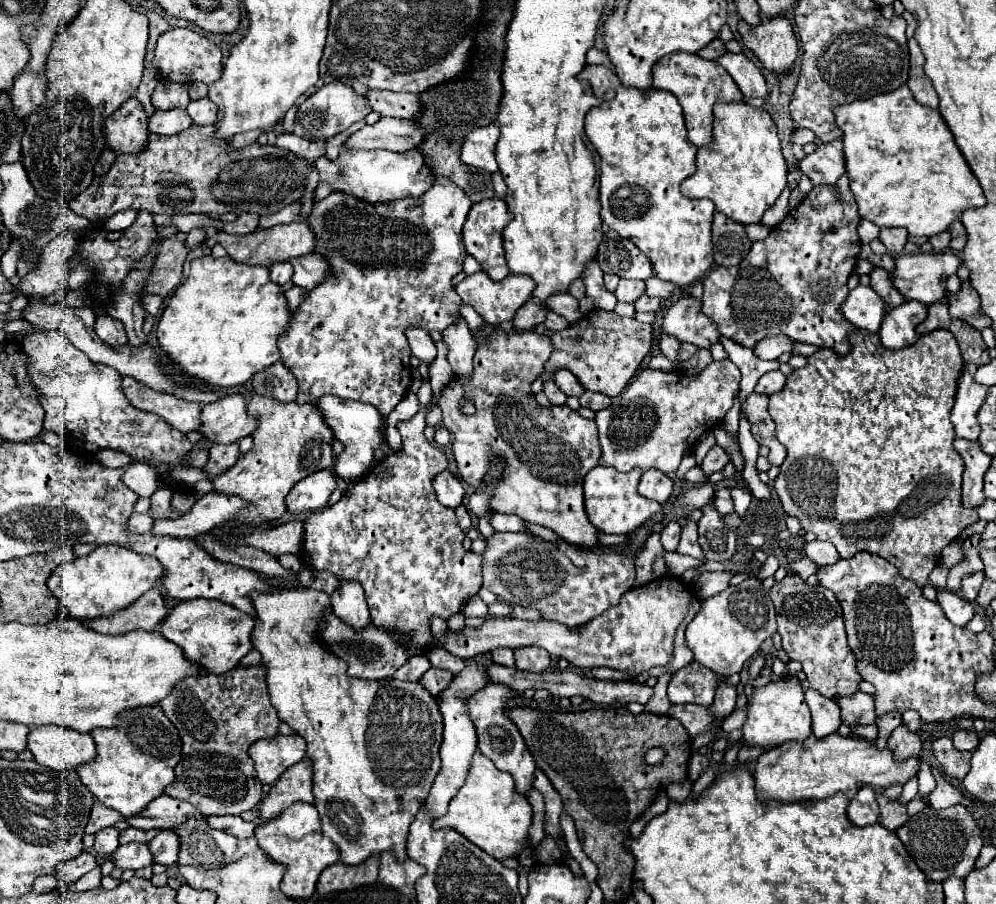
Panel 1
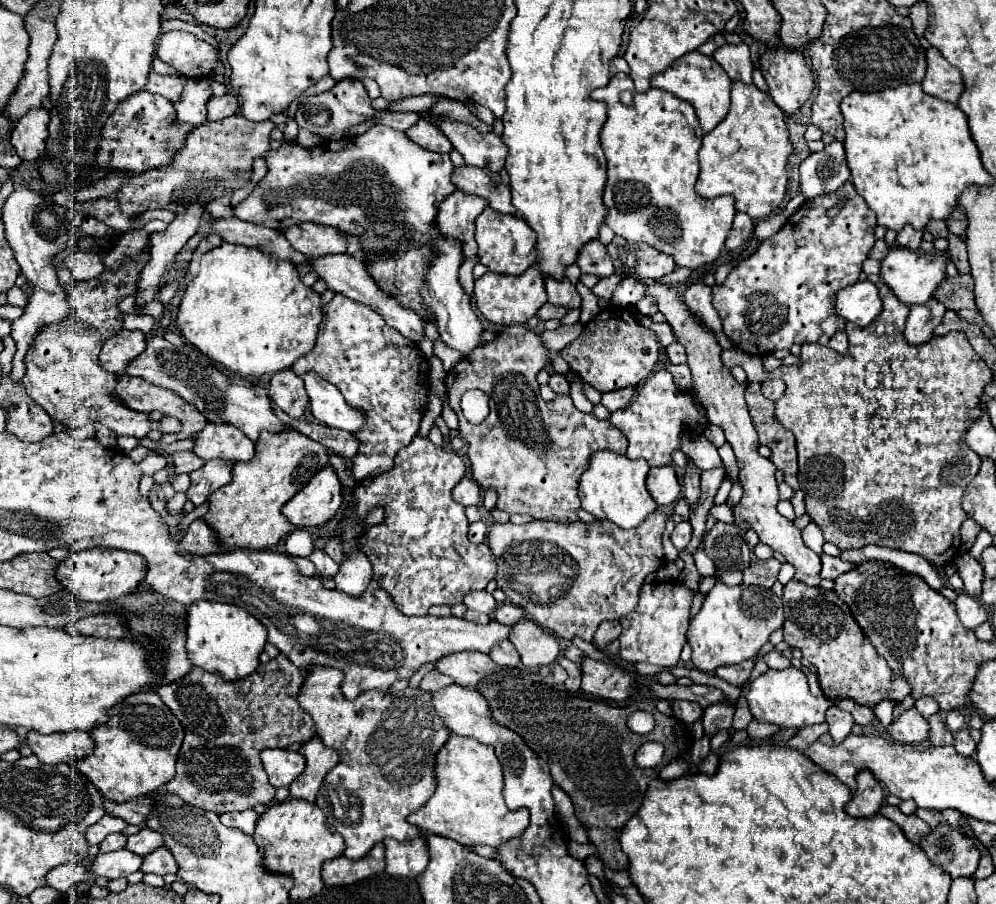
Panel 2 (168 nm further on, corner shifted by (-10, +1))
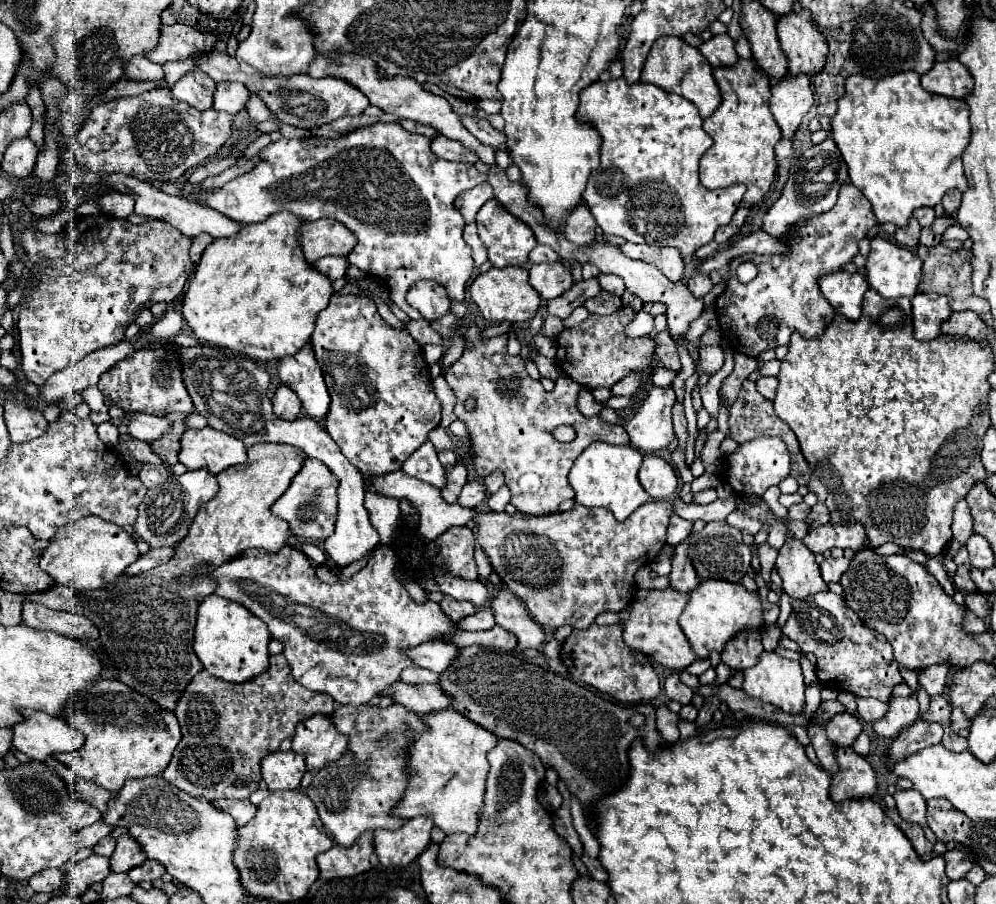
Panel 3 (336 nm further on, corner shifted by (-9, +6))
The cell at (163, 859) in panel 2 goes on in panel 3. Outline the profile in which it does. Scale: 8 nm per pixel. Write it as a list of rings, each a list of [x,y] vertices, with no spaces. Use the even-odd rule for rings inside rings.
[[[147,859],[147,861],[143,861],[137,869],[131,869],[127,875],[131,877],[133,883],[139,883],[139,881],[153,881],[153,879],[159,879],[163,873],[165,873],[165,867],[161,867],[159,861]]]

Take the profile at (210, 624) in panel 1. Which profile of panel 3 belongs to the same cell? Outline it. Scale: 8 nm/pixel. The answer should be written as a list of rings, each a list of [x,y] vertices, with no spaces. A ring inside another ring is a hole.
[[[207,595],[197,611],[197,625],[195,625],[195,653],[203,667],[223,681],[243,683],[253,679],[255,675],[263,673],[269,667],[269,653],[267,643],[271,635],[267,627],[249,613],[243,605],[223,599],[219,595]]]

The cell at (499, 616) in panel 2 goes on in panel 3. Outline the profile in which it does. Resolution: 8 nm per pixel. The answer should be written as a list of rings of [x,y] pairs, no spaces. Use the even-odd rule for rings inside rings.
[[[485,605],[481,611],[477,611],[471,617],[465,617],[463,621],[459,621],[459,625],[467,631],[481,631],[481,629],[491,629],[495,625],[495,617],[493,617],[493,609],[489,605]]]

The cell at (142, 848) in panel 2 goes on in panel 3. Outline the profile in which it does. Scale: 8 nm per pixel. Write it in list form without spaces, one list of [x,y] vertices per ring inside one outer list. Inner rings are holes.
[[[125,833],[117,839],[117,847],[111,855],[111,861],[113,861],[111,869],[115,873],[127,873],[129,869],[141,865],[141,861],[145,861],[145,859],[147,859],[147,855],[143,853],[139,841],[135,837],[131,837],[129,833]]]

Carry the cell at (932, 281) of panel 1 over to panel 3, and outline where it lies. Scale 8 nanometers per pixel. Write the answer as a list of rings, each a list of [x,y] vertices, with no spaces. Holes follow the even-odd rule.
[[[875,237],[867,257],[867,281],[887,299],[913,297],[919,289],[923,261],[909,249]]]

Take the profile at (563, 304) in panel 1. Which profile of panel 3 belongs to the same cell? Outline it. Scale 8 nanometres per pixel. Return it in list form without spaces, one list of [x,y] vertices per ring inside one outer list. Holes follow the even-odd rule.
[[[541,263],[529,269],[529,283],[541,295],[541,299],[547,301],[563,295],[573,285],[573,277],[571,271],[561,263],[559,265]]]

